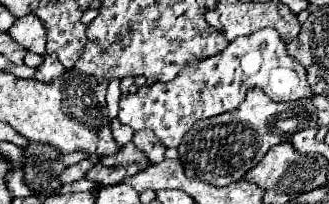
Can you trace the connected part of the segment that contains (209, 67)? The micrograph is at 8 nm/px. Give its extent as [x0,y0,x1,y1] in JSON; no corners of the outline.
[117,27,313,147]

